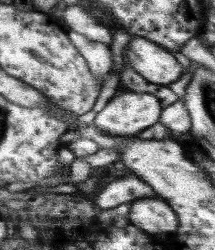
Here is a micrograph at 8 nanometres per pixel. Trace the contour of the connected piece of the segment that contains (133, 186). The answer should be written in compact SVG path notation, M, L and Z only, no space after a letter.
M131 173L105 185L105 189L96 195L93 203L99 209L111 209L121 203L151 198L155 194L156 192L145 181L141 181L137 175Z

